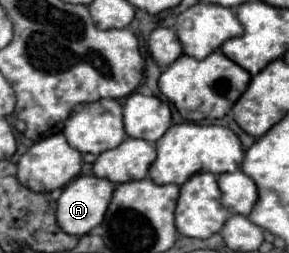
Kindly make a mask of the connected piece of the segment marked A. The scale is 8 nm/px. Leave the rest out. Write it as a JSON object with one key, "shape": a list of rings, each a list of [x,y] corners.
{"shape":[[[79,175],[57,199],[57,223],[69,235],[87,235],[103,221],[115,185],[95,175]]]}

